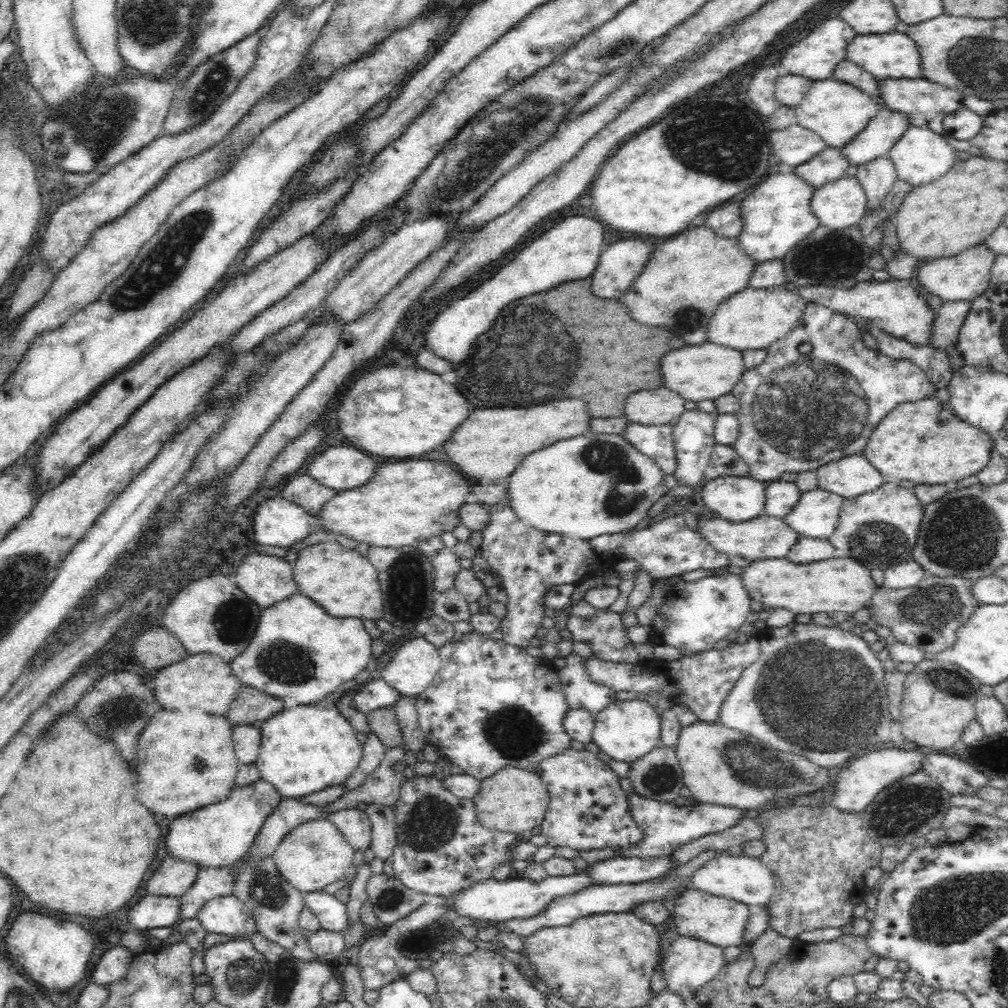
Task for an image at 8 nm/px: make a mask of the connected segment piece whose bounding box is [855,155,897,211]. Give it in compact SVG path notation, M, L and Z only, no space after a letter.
M888 156L872 160L858 167L855 175L868 197L868 210L872 211L884 201L897 180L896 168Z

